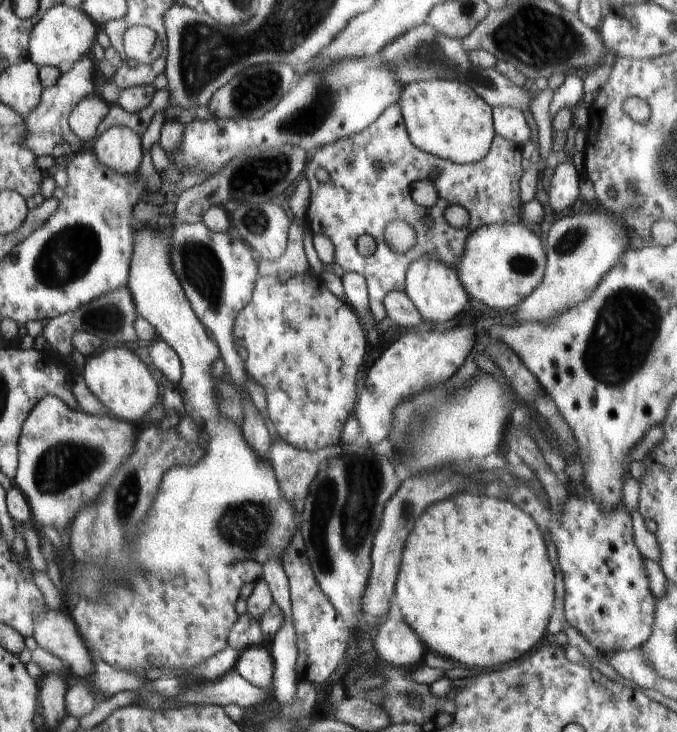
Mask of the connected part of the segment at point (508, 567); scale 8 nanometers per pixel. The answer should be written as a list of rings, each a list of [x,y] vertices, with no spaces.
[[[464,491],[452,495],[448,499],[432,504],[415,520],[415,527],[412,528],[407,536],[406,546],[403,548],[402,565],[398,574],[398,582],[395,584],[393,592],[394,604],[404,617],[404,622],[419,636],[424,645],[440,657],[452,659],[468,666],[477,666],[478,668],[488,668],[494,670],[494,666],[500,664],[508,665],[508,662],[520,660],[522,656],[540,642],[540,638],[546,632],[548,620],[552,612],[552,602],[554,602],[554,568],[552,562],[548,560],[548,550],[542,538],[542,532],[534,524],[534,520],[529,514],[524,514],[520,508],[516,508],[513,502],[503,496],[499,498],[490,498],[484,491],[479,494],[466,493]]]

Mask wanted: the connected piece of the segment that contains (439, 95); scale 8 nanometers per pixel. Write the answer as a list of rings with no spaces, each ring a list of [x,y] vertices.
[[[454,79],[420,81],[405,86],[400,93],[400,110],[410,139],[416,148],[456,164],[480,162],[494,142],[490,105],[471,87]]]

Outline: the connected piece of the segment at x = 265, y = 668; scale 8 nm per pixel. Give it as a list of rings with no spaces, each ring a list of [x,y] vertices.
[[[261,645],[240,650],[234,670],[249,683],[272,693],[275,674],[274,658]]]

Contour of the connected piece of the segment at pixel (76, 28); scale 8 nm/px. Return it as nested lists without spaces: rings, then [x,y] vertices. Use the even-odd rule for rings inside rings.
[[[58,3],[56,6],[48,5],[39,15],[41,19],[29,36],[29,58],[37,66],[51,66],[58,69],[58,64],[62,62],[78,63],[90,52],[90,48],[93,48],[96,26],[83,9]]]

